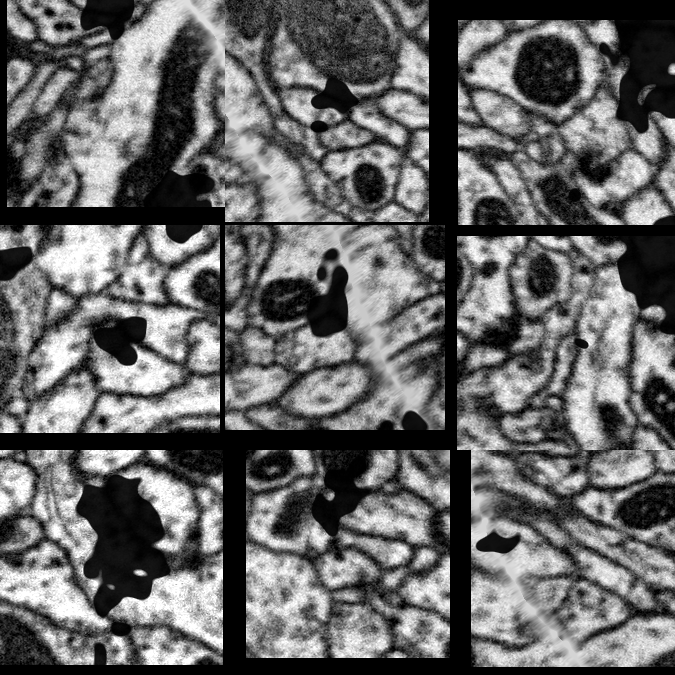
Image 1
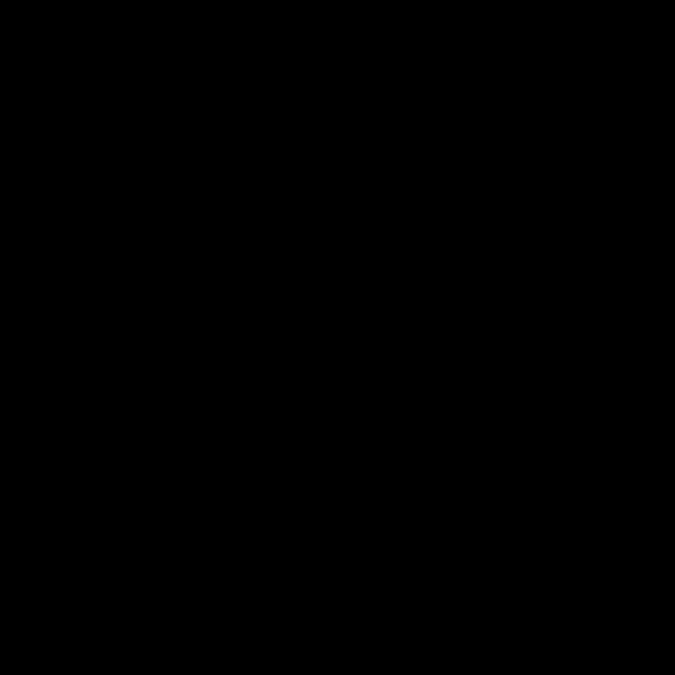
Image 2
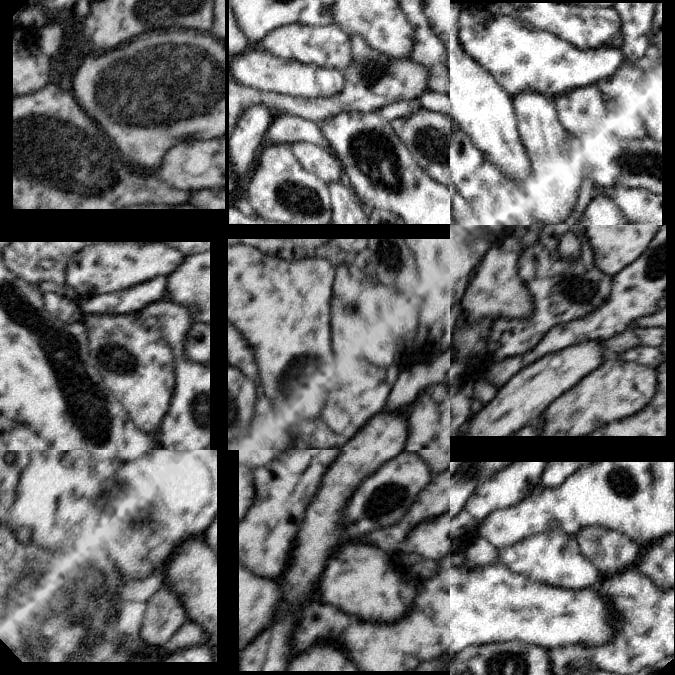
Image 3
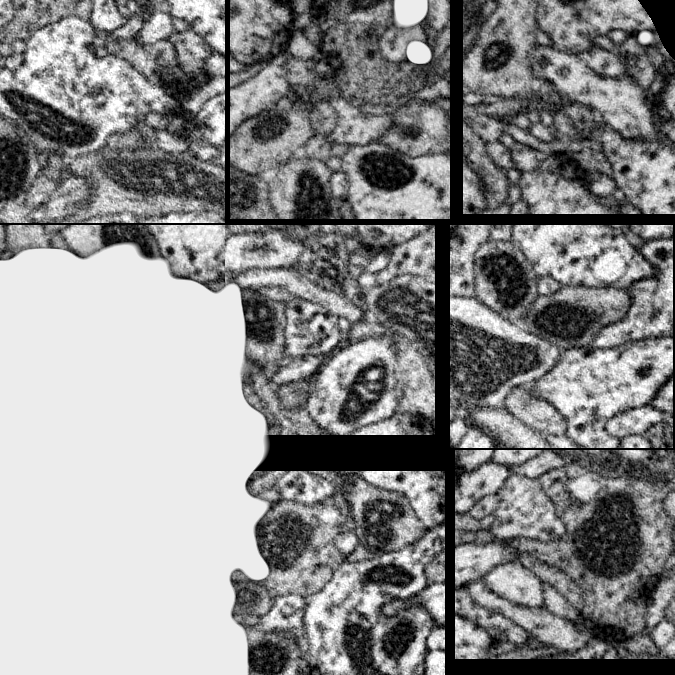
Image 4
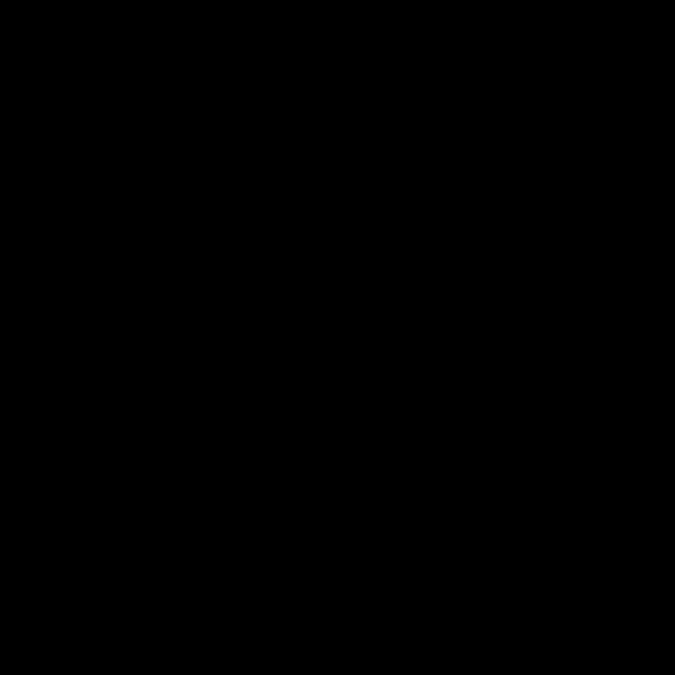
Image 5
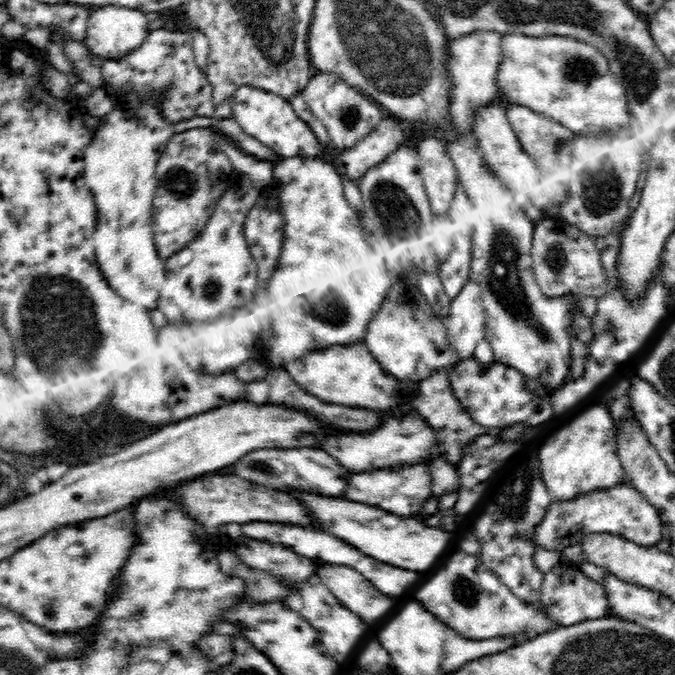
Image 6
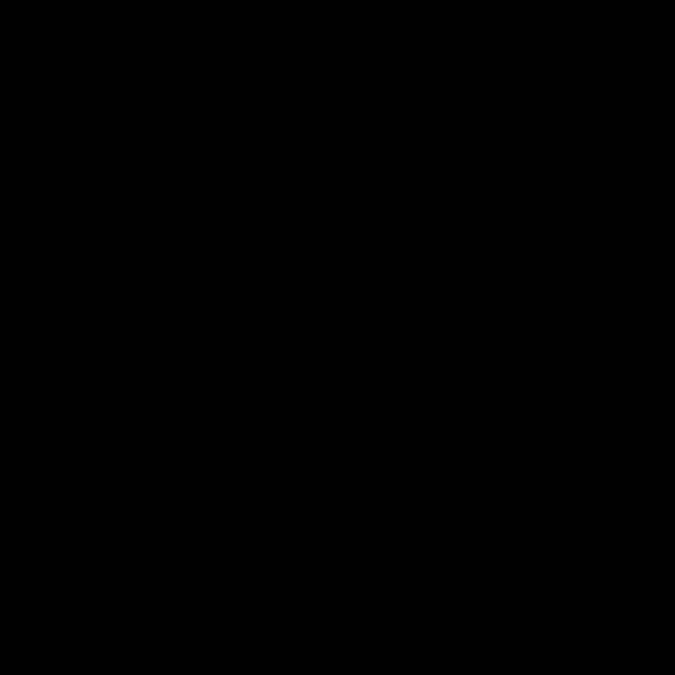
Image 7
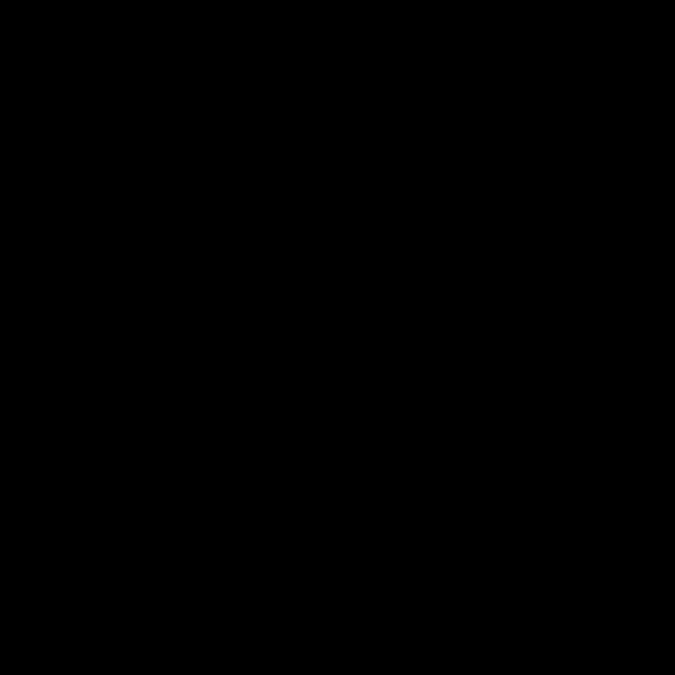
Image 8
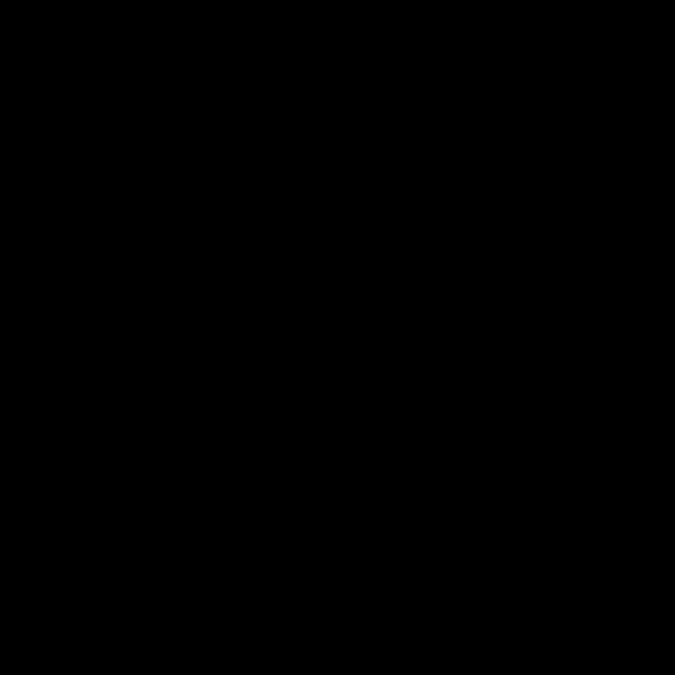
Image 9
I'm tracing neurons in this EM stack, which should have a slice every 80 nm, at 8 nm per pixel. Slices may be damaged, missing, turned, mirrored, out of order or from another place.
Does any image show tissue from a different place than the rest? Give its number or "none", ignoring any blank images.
4

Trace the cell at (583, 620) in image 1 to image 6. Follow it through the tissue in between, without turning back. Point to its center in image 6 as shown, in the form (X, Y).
(568, 598)

